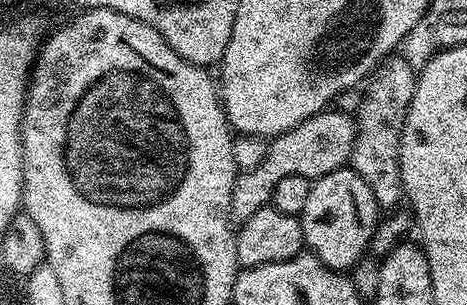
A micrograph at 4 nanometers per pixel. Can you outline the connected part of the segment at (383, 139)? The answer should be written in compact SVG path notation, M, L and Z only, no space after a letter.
M391 53L365 80L366 92L362 95L362 104L356 110L358 136L350 154L349 166L369 185L382 209L397 208L401 204L398 202L404 199L398 150L415 82L415 68L410 67L401 54Z

